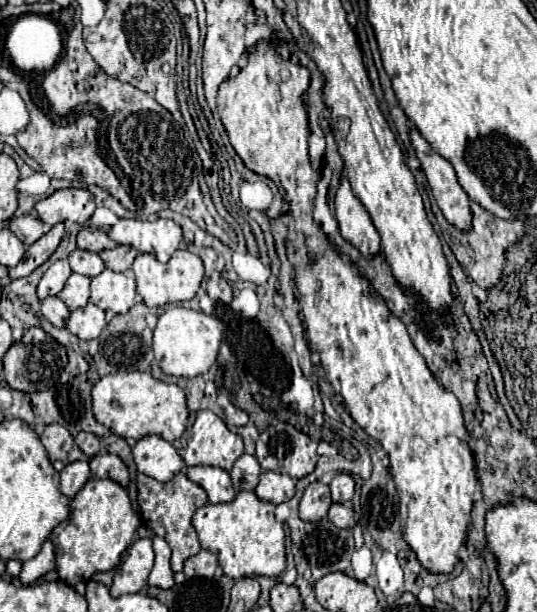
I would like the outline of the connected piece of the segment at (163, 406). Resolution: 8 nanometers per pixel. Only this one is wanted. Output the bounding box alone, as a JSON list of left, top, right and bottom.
[92,371,188,443]

